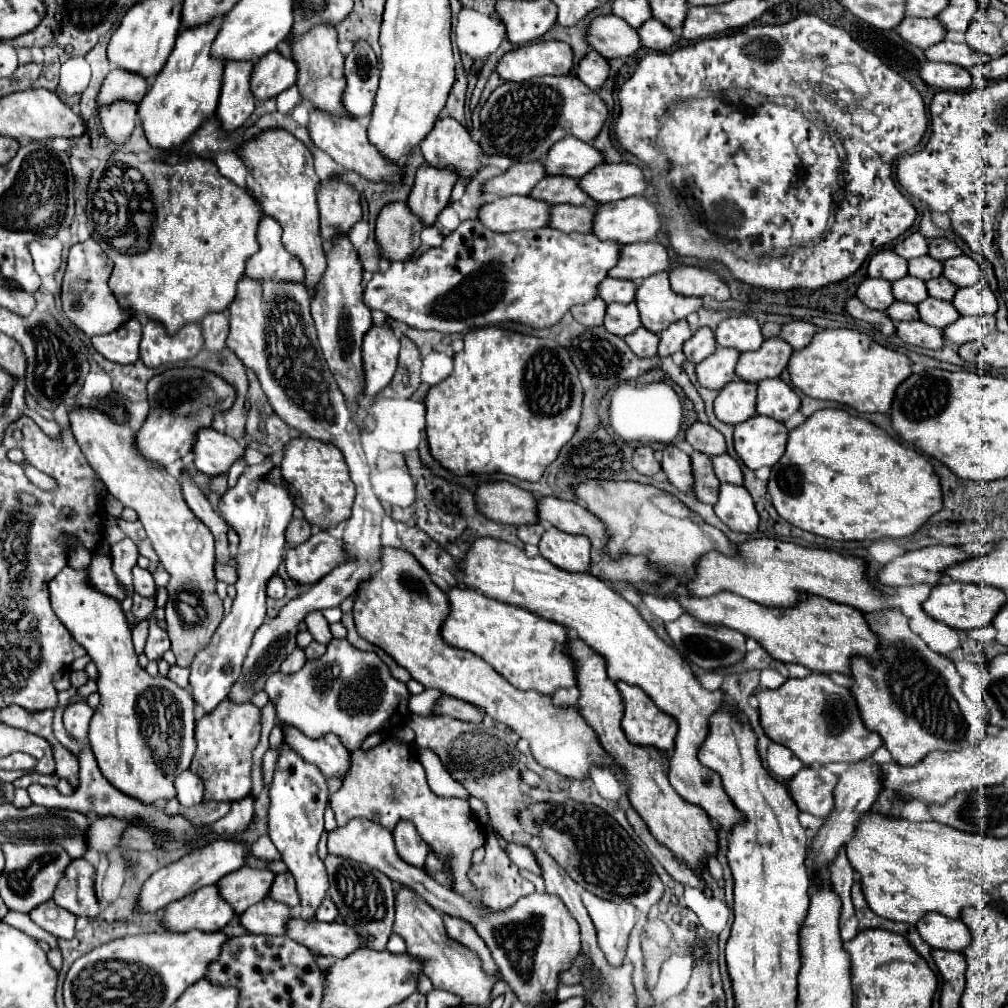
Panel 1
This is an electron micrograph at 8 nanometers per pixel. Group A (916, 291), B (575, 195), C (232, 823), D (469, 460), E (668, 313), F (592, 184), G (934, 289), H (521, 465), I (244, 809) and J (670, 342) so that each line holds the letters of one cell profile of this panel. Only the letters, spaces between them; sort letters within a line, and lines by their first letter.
A
B
C I
D H
E
F
G
J

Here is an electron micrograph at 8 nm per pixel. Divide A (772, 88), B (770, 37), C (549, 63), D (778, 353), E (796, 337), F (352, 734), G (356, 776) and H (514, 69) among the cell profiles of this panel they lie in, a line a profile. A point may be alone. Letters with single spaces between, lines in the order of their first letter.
A B
C H
D
E
F
G

